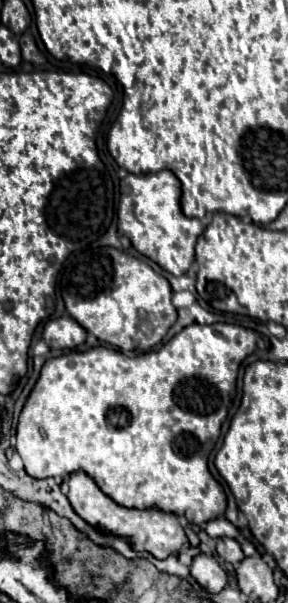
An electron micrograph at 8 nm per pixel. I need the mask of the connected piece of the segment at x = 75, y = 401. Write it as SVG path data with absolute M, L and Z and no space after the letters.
M190 324L186 326L182 332L178 332L170 342L166 342L160 350L154 352L140 353L136 357L124 356L118 350L110 350L104 346L98 348L90 348L86 352L68 352L62 354L58 358L48 358L40 370L40 378L36 380L22 412L18 418L18 430L16 430L16 448L20 458L24 460L24 470L32 476L32 478L66 478L72 472L86 472L96 484L98 488L110 496L116 504L124 506L124 508L158 508L162 512L172 512L176 516L184 516L188 522L192 524L206 524L208 520L218 518L220 514L224 514L226 510L226 494L220 488L220 484L214 480L214 476L208 470L208 456L212 452L214 446L208 446L210 442L216 442L220 436L220 428L222 422L228 414L228 408L234 400L236 394L236 374L240 368L240 362L252 354L256 350L256 346L260 348L268 348L268 340L254 332L254 330L246 330L242 326L234 326L234 324L210 324L210 326L200 326L200 324Z

